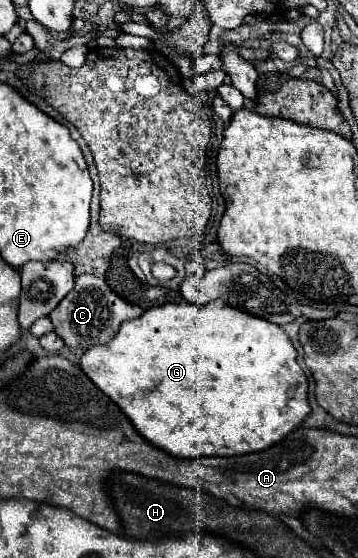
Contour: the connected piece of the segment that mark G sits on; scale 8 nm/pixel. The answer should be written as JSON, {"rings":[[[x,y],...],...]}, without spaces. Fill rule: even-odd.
{"rings":[[[182,301],[182,303],[166,303],[162,307],[152,307],[146,313],[142,313],[138,319],[124,321],[124,325],[120,325],[118,333],[108,343],[86,349],[80,357],[80,369],[86,373],[86,377],[90,377],[90,381],[94,381],[94,385],[100,391],[104,391],[106,397],[110,397],[124,411],[124,415],[134,425],[134,429],[138,433],[142,433],[142,437],[146,437],[146,441],[150,445],[160,447],[162,451],[166,451],[168,455],[178,457],[178,459],[212,457],[212,455],[234,457],[234,455],[264,451],[264,449],[272,447],[276,441],[280,441],[282,437],[286,437],[310,413],[308,395],[306,395],[308,381],[306,381],[304,371],[296,363],[296,349],[290,343],[288,335],[278,325],[272,325],[270,321],[264,321],[260,317],[254,317],[240,309],[234,309],[234,307],[226,305],[224,301],[214,301],[208,305],[196,305],[196,303]]]}

